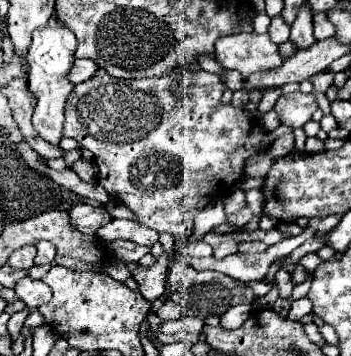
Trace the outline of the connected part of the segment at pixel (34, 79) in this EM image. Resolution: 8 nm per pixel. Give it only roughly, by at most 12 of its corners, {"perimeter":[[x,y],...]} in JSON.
{"perimeter":[[58,19],[34,31],[28,87],[42,139],[62,139],[76,37]]}

